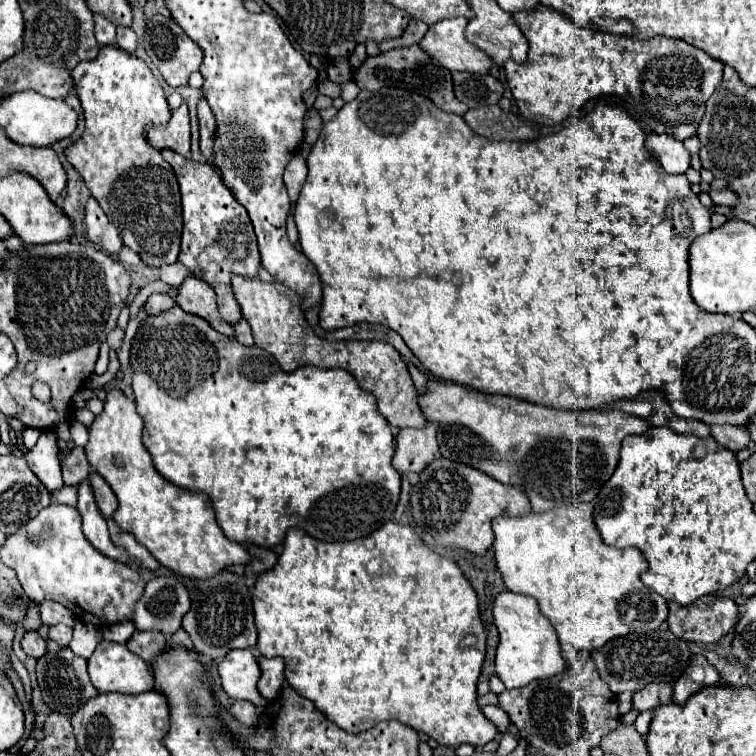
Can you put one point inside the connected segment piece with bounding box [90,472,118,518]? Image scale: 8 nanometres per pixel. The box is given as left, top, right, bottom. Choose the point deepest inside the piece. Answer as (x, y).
(107, 503)

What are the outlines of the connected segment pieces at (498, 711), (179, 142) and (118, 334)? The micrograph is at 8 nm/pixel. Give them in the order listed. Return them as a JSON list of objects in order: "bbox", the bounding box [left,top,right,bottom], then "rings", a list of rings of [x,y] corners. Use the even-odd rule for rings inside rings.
[{"bbox":[482,706,510,734],"rings":[[[482,706],[482,712],[498,726],[498,730],[504,734],[506,732],[506,726],[510,724],[510,720],[508,720],[508,714],[502,710],[502,708],[498,708],[498,706]]]},{"bbox":[148,104,190,158],"rings":[[[182,104],[172,112],[172,118],[162,126],[148,128],[148,144],[156,150],[170,148],[186,158],[190,158],[190,118],[188,106]]]},{"bbox":[108,326,124,352],"rings":[[[116,326],[110,334],[108,334],[108,346],[110,346],[110,350],[114,350],[114,352],[118,352],[120,350],[120,346],[122,346],[122,340],[124,340],[124,330],[120,328],[120,326]]]}]

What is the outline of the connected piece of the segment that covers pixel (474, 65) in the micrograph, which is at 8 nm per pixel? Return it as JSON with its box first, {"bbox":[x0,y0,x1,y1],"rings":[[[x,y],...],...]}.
{"bbox":[420,18,492,74],"rings":[[[448,18],[436,22],[428,28],[420,46],[452,72],[464,70],[474,74],[486,74],[492,66],[492,58],[466,40],[466,24],[466,18]]]}

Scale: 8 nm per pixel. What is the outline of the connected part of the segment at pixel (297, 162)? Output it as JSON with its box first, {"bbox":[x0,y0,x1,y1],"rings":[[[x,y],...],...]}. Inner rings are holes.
{"bbox":[284,156,306,208],"rings":[[[294,156],[286,170],[284,170],[284,180],[286,180],[286,186],[288,186],[288,196],[290,196],[290,208],[296,206],[296,200],[298,200],[298,194],[304,186],[304,180],[306,180],[306,160],[302,156]]]}

